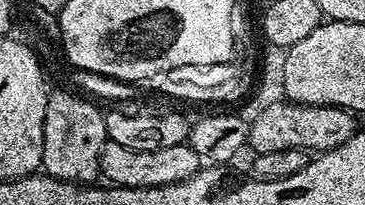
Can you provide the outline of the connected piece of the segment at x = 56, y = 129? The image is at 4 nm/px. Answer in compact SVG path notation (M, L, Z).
M53 88L46 99L46 119L42 127L43 172L59 181L92 183L100 171L100 152L108 140L104 113L76 93Z

